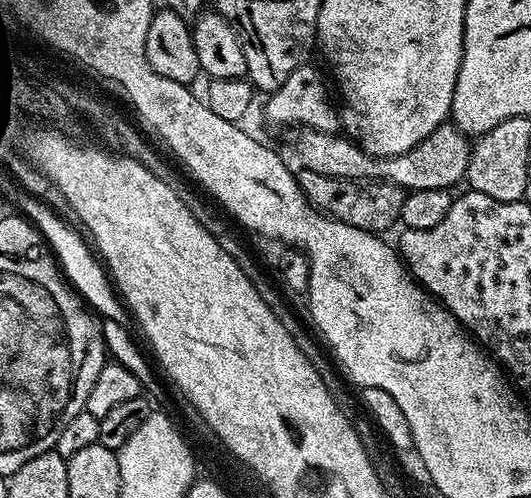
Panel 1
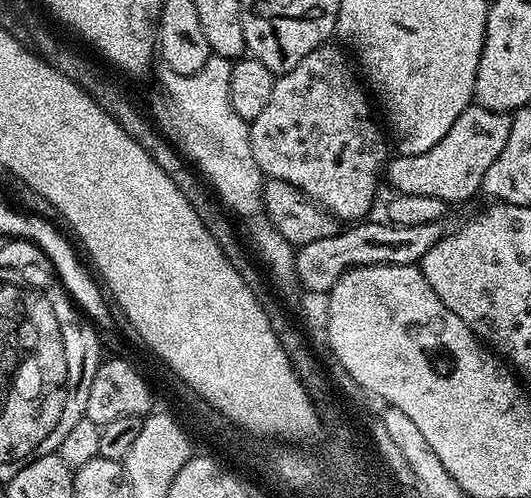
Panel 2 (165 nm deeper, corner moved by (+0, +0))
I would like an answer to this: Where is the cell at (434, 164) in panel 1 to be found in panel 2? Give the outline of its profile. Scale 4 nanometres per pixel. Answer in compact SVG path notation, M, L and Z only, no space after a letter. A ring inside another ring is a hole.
M473 102L454 118L454 126L450 126L446 135L434 142L426 154L397 155L391 159L386 166L387 183L389 180L399 194L426 194L426 198L438 198L448 206L460 204L483 189L486 170L490 170L494 158L502 154L502 146L506 146L506 138L510 138L511 125L509 113L481 108Z

